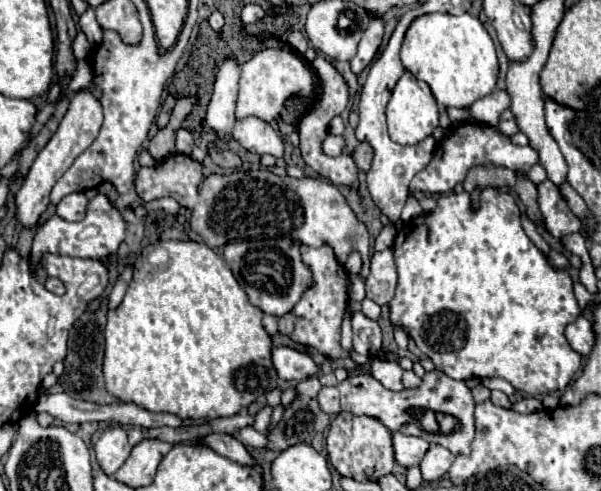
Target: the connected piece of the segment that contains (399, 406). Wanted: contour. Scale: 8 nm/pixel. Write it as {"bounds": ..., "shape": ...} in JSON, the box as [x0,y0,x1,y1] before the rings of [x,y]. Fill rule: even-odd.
{"bounds":[338,370,474,454],"shape":[[[440,370],[426,372],[422,376],[422,384],[410,390],[400,390],[392,392],[382,388],[378,380],[374,380],[370,374],[358,374],[358,376],[348,376],[344,382],[338,386],[340,392],[340,408],[342,412],[350,412],[354,416],[374,416],[380,420],[390,432],[402,432],[406,436],[418,436],[424,438],[430,444],[440,444],[448,448],[452,454],[468,454],[470,452],[470,442],[474,438],[474,400],[472,392],[464,382],[448,378]],[[414,410],[434,410],[434,412],[446,412],[454,416],[460,422],[460,430],[454,430],[450,434],[428,434],[420,428],[418,420],[414,418]]]}

